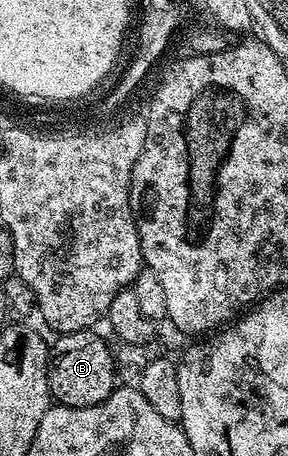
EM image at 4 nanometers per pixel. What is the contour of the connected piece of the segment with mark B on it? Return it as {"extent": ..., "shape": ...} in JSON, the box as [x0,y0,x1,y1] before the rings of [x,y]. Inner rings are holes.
{"extent":[47,330,117,408],"shape":[[[88,330],[85,332],[65,332],[58,337],[56,344],[52,343],[49,348],[49,359],[47,362],[47,381],[49,382],[49,390],[51,391],[51,399],[55,404],[64,404],[70,408],[84,408],[85,406],[97,406],[105,398],[109,398],[109,394],[115,391],[117,381],[115,381],[115,372],[117,373],[117,360],[113,355],[113,348],[106,344],[101,337],[98,336],[98,331]]]}

